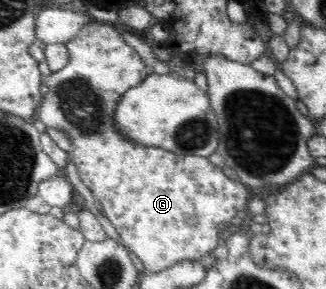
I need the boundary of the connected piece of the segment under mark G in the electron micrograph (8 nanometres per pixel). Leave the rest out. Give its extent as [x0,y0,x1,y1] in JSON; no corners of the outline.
[36,21,251,273]

